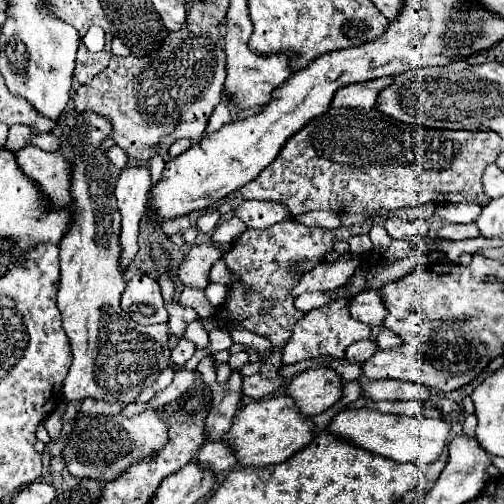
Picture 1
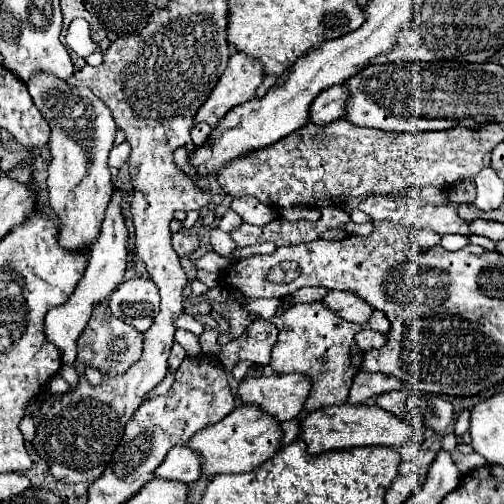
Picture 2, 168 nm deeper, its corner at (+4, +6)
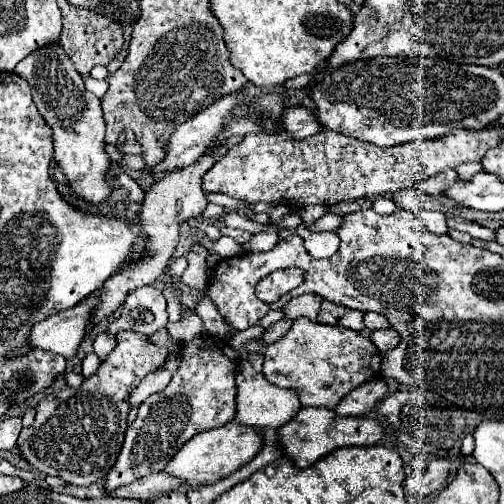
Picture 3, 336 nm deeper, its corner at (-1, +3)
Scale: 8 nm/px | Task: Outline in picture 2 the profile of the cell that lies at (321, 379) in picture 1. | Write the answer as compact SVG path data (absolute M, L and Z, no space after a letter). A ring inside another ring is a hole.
M303 373L247 377L239 385L243 403L255 403L277 421L295 419L309 399L311 379Z

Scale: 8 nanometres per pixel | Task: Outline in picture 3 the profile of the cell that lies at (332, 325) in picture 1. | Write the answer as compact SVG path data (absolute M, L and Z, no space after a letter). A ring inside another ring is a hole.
M296 318L292 330L276 344L260 346L258 340L250 340L246 350L264 356L262 373L274 386L296 390L302 406L324 406L328 410L334 410L350 390L376 380L382 364L382 356L370 338L350 328L324 326L308 318Z

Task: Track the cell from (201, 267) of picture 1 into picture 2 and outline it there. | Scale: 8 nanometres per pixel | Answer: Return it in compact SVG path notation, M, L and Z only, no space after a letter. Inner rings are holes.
M235 211L225 213L225 215L221 217L221 221L219 221L219 229L225 231L225 233L233 233L239 225L241 225L241 217L239 217Z

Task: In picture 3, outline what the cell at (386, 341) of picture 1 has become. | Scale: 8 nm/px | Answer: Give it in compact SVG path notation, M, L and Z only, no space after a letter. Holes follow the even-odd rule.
M366 312L364 314L364 324L368 330L380 330L380 328L388 328L388 320L382 316L382 314L376 314L376 312Z

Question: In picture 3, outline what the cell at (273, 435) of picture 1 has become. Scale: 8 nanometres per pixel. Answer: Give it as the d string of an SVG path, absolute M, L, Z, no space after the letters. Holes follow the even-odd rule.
M228 422L220 428L206 430L206 432L200 432L200 436L194 436L188 444L184 444L184 448L176 452L176 456L172 456L164 472L182 480L186 486L194 486L194 488L208 486L208 484L220 482L222 478L230 476L232 472L248 464L260 450L262 450L262 438L258 432L252 432L252 428L240 428L238 424Z

